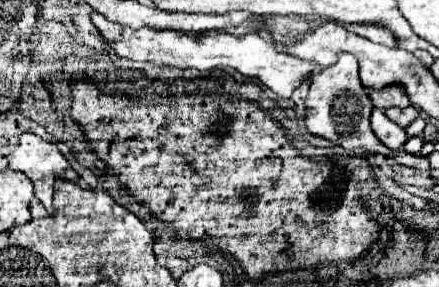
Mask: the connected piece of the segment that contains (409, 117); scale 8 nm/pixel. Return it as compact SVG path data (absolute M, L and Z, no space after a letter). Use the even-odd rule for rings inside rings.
M391 107L391 109L387 109L385 113L387 113L387 117L389 117L391 121L395 121L397 125L403 125L403 129L405 129L405 127L409 127L409 125L417 119L417 115L419 115L413 107L405 107L405 109Z

